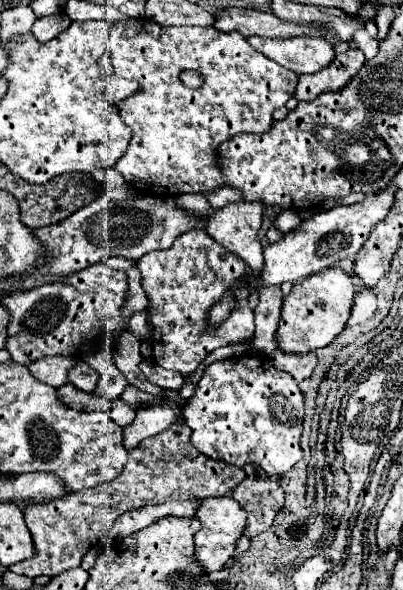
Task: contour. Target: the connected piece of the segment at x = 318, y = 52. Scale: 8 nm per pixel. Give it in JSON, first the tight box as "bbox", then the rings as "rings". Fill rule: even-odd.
{"bbox":[248,36,336,74],"rings":[[[253,36],[248,38],[248,42],[260,54],[296,74],[314,74],[326,68],[336,56],[332,44],[314,38],[274,40],[274,38]]]}

